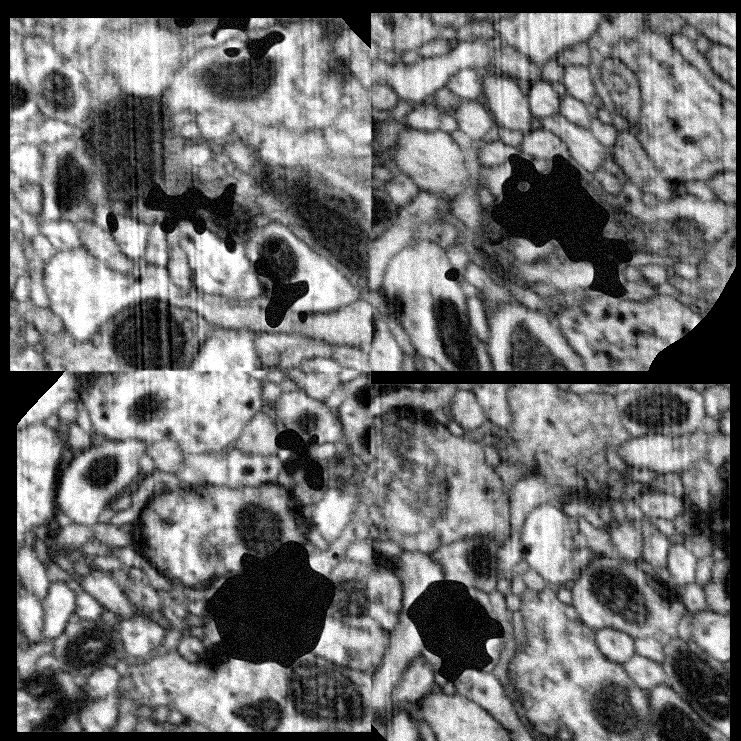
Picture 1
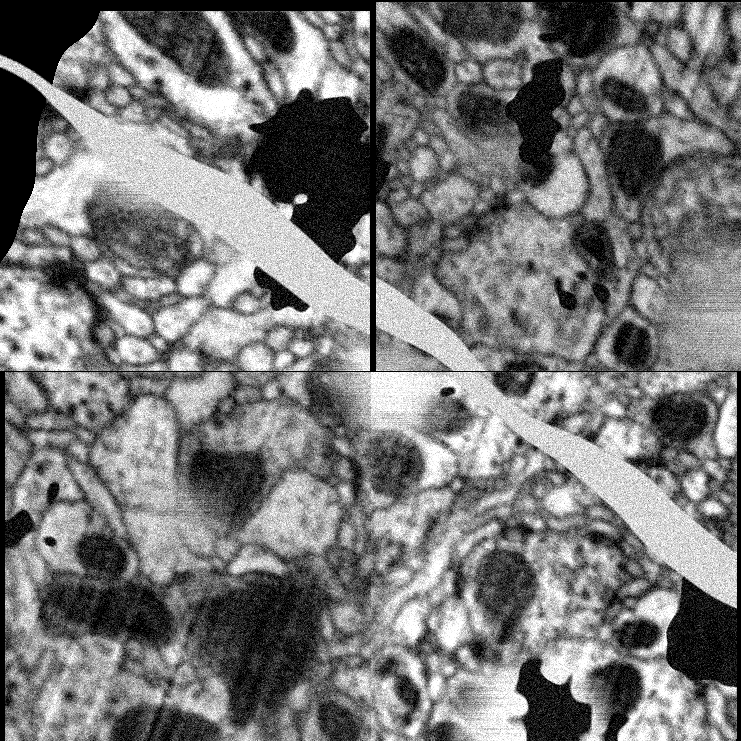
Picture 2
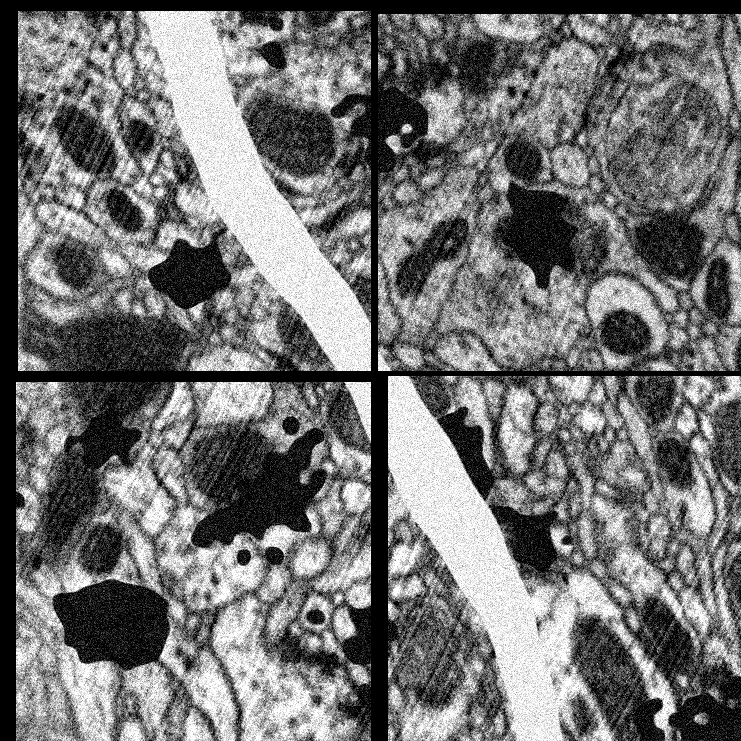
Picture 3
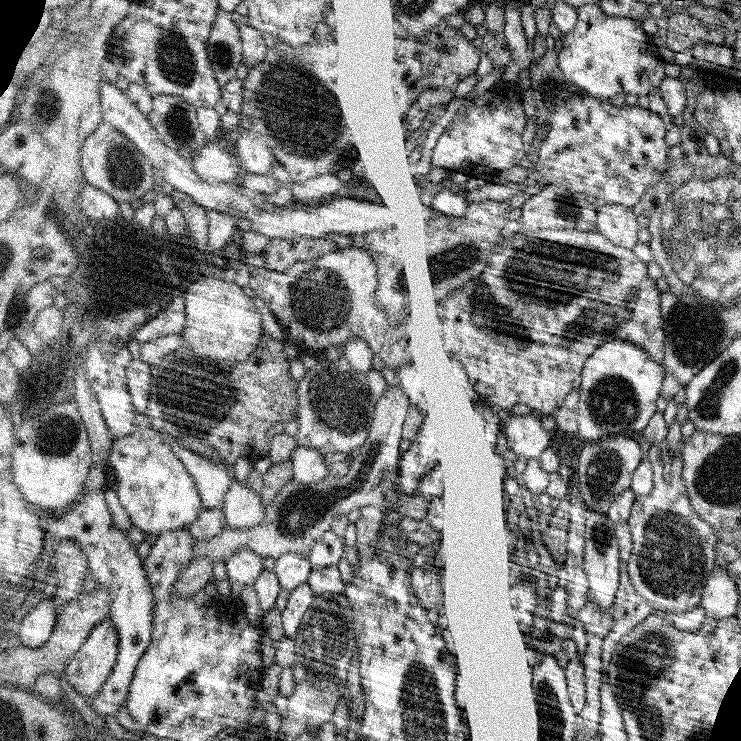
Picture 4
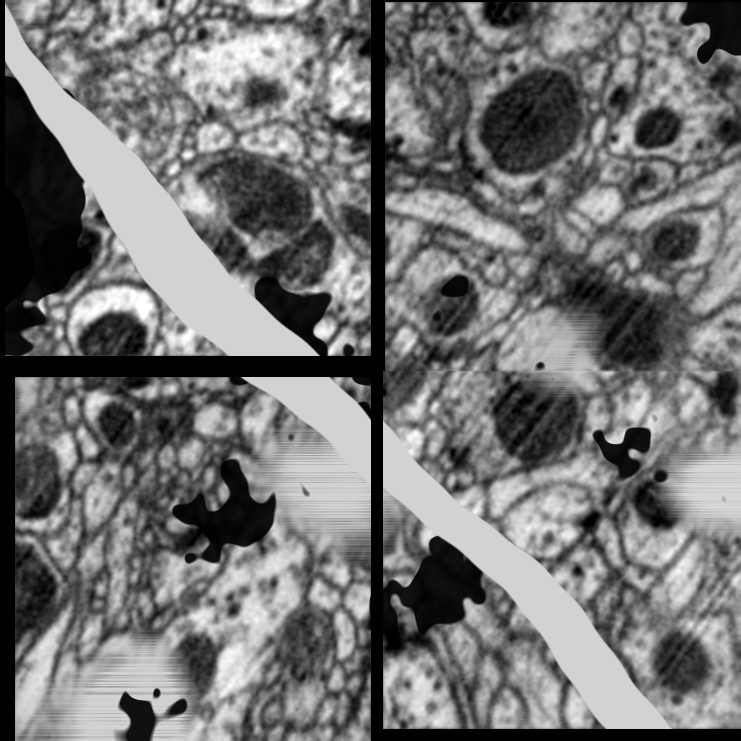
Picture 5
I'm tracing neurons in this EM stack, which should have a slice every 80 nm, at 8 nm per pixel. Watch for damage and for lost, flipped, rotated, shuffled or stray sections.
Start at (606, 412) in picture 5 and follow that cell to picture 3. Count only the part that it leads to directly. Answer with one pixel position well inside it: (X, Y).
(167, 463)

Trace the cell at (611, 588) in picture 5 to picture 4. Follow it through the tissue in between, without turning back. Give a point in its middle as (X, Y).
(71, 566)

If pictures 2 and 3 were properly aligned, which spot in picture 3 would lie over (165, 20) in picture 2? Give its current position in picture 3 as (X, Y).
(629, 710)

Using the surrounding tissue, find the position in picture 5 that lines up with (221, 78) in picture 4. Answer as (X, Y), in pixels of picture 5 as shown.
(613, 122)

